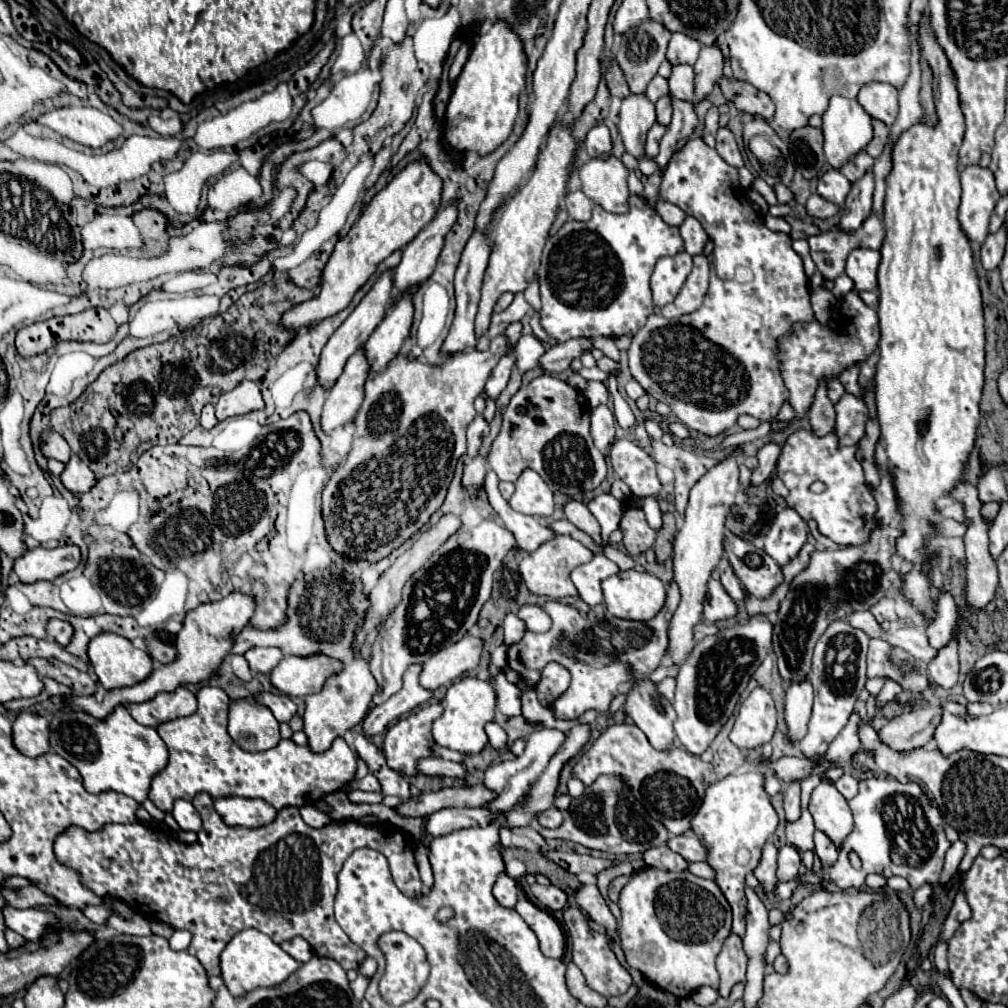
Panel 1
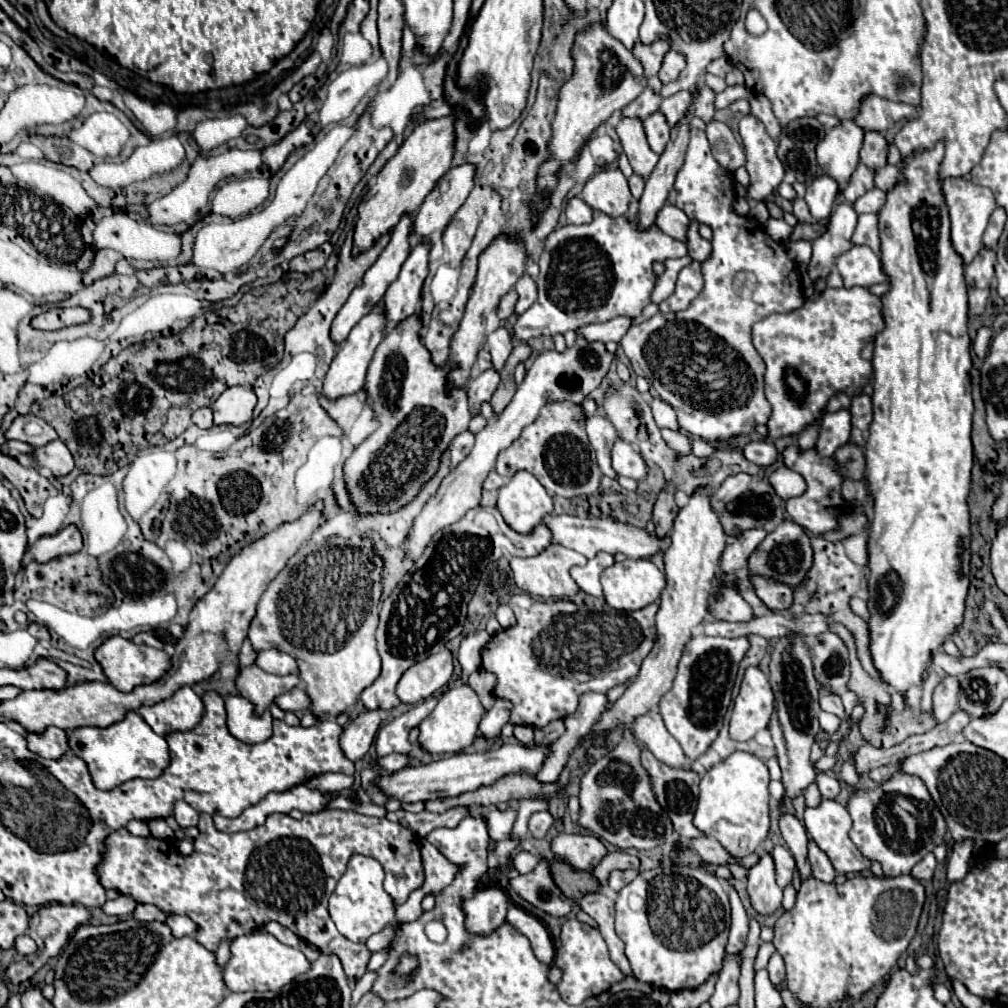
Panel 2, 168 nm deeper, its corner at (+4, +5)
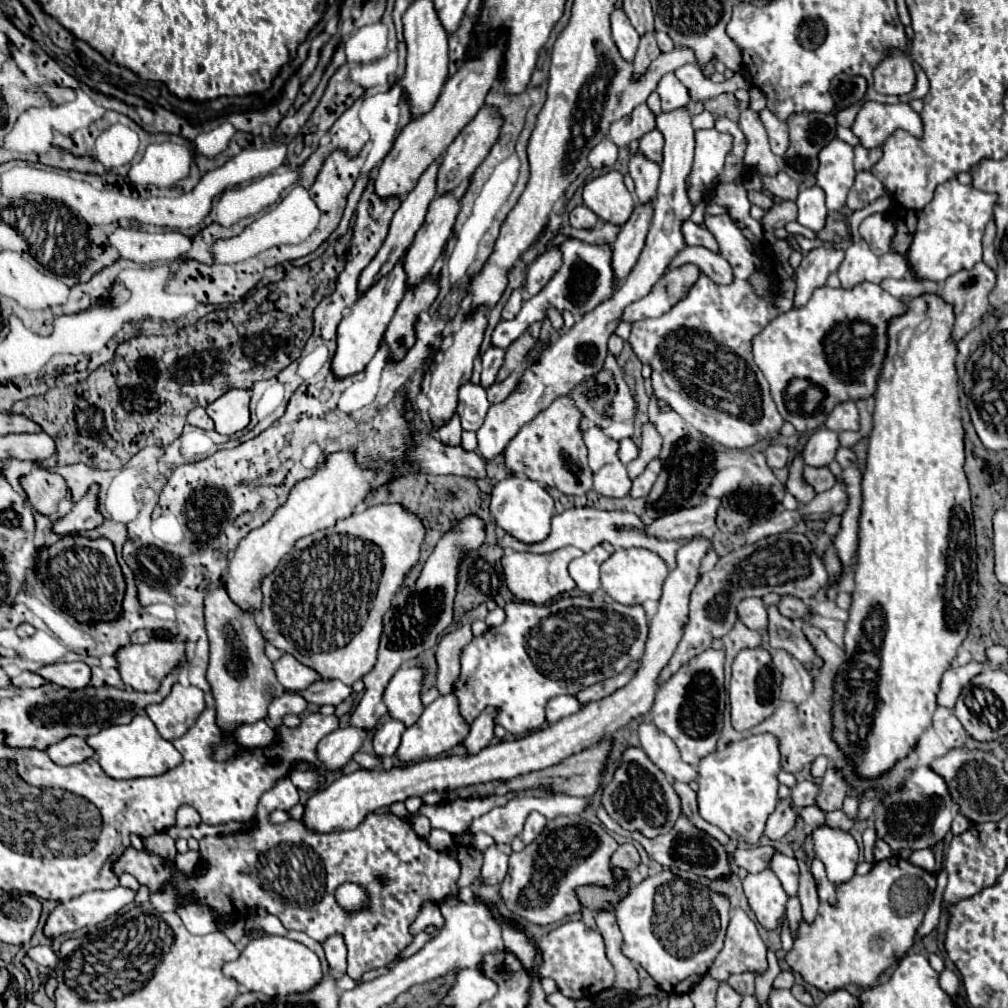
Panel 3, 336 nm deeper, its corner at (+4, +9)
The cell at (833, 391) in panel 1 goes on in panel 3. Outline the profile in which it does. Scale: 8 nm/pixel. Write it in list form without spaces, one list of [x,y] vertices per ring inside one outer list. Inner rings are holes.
[[[845,401],[833,409],[825,423],[827,429],[841,433],[841,431],[859,431],[859,415],[853,401]]]

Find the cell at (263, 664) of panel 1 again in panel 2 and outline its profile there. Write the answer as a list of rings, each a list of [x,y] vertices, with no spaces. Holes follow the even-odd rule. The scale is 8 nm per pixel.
[[[277,649],[257,651],[255,665],[261,667],[263,671],[267,671],[267,673],[273,673],[273,675],[297,673],[297,663],[293,661],[293,657],[289,657],[287,653],[281,653],[281,651],[277,651]]]

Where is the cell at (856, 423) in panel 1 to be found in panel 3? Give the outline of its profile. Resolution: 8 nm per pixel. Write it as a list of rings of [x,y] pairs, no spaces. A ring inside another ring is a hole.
[[[821,427],[809,437],[803,451],[803,461],[805,465],[811,467],[825,467],[835,459],[837,449],[839,449],[837,433],[829,431],[827,427]]]

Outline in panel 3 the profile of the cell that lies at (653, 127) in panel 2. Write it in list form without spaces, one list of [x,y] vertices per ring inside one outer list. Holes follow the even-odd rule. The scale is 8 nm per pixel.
[[[653,129],[647,135],[643,135],[639,139],[639,151],[643,153],[645,159],[661,165],[661,161],[663,161],[663,137],[661,137],[661,133],[657,129]]]

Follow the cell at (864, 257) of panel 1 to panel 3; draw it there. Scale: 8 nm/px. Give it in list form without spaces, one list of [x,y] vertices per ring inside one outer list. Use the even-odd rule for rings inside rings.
[[[861,239],[845,251],[845,259],[839,265],[839,281],[843,289],[851,289],[863,281],[881,283],[883,279],[907,277],[907,261],[899,253],[875,255],[869,245]]]

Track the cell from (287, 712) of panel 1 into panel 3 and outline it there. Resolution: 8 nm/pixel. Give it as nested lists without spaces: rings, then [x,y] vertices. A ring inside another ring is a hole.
[[[319,679],[317,683],[313,683],[309,689],[305,689],[305,693],[299,693],[303,695],[309,703],[317,703],[317,705],[339,705],[341,701],[349,699],[349,695],[353,693],[353,689],[337,679],[329,679],[329,681],[323,681]]]

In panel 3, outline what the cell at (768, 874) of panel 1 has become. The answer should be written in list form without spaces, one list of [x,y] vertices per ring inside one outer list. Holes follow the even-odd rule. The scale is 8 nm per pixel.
[[[765,869],[757,875],[747,875],[743,879],[743,889],[757,921],[769,931],[777,929],[785,915],[785,905],[789,897],[783,891],[775,873],[771,869]]]

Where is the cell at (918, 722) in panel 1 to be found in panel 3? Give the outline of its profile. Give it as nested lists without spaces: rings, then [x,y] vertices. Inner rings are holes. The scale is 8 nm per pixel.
[[[971,661],[971,663],[963,665],[963,667],[951,667],[951,669],[943,675],[943,679],[941,679],[941,691],[939,691],[939,695],[937,695],[939,705],[943,705],[943,707],[953,707],[955,701],[957,701],[957,697],[959,697],[959,693],[961,693],[961,689],[963,689],[975,675],[983,673],[985,669],[987,669],[987,665],[981,663],[981,661]]]

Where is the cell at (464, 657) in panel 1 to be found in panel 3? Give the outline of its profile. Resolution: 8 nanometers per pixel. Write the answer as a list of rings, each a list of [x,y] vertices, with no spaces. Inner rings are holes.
[[[407,663],[397,669],[397,673],[391,677],[383,691],[383,703],[387,705],[387,713],[407,727],[413,725],[423,713],[423,705],[419,699],[421,679],[423,671],[413,663]]]

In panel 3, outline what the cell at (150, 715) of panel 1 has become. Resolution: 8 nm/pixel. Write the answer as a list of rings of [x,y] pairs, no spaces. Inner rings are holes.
[[[175,683],[171,693],[157,705],[149,705],[147,715],[155,723],[159,735],[167,741],[173,741],[187,733],[187,729],[197,721],[197,717],[205,711],[205,695],[201,689],[189,685],[183,687]]]

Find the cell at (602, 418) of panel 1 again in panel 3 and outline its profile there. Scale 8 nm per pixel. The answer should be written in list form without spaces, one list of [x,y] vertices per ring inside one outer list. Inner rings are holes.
[[[591,427],[583,433],[583,441],[589,449],[589,467],[593,471],[593,489],[603,497],[625,497],[631,489],[631,479],[625,465],[617,457],[619,443],[603,435],[599,427]]]

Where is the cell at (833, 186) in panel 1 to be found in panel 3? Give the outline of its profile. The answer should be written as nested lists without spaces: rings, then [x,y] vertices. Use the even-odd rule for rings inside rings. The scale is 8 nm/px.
[[[817,185],[803,189],[797,197],[797,223],[801,223],[803,227],[811,229],[811,231],[821,231],[825,227],[825,219],[827,219],[827,209],[825,209],[825,193],[821,193],[821,189],[817,189]]]

